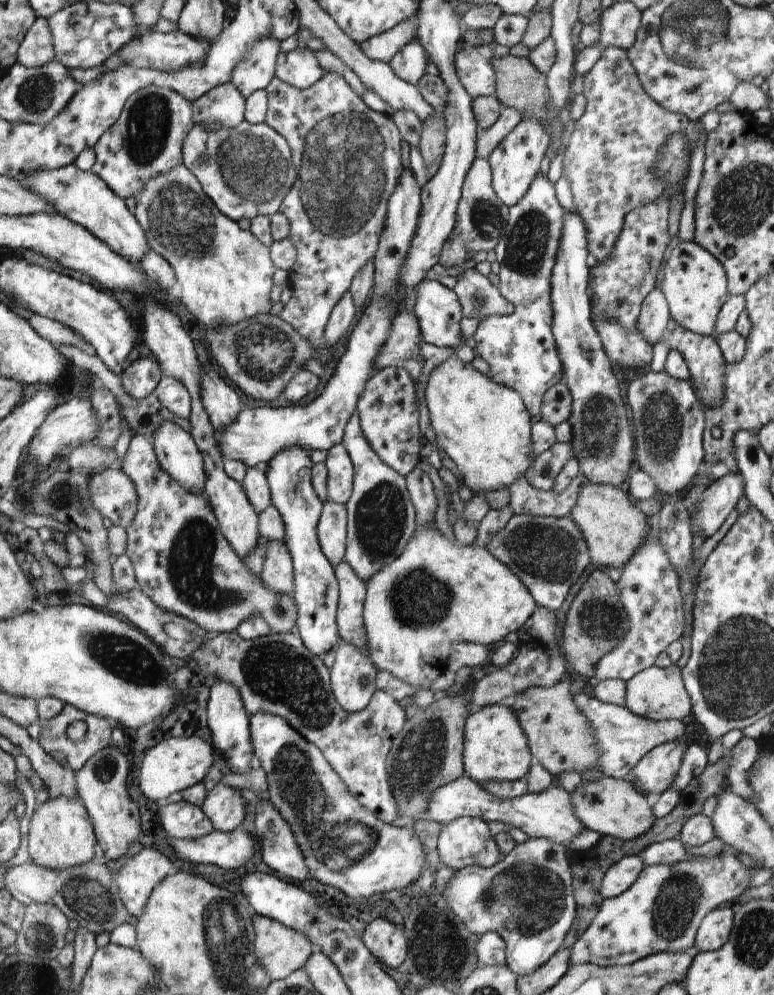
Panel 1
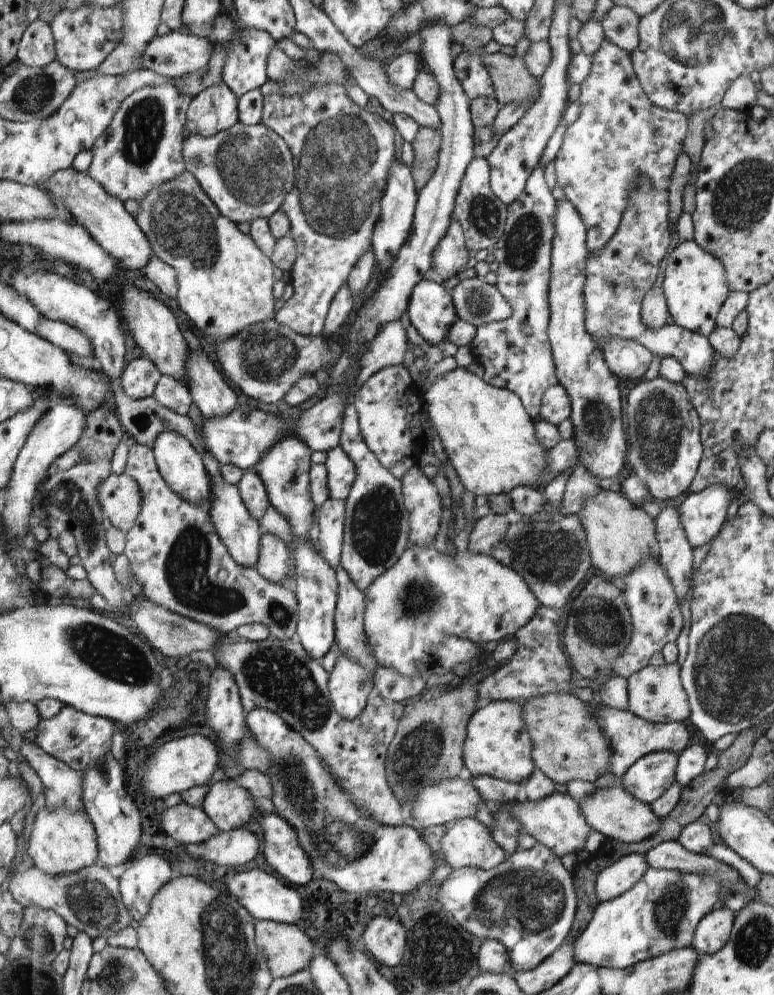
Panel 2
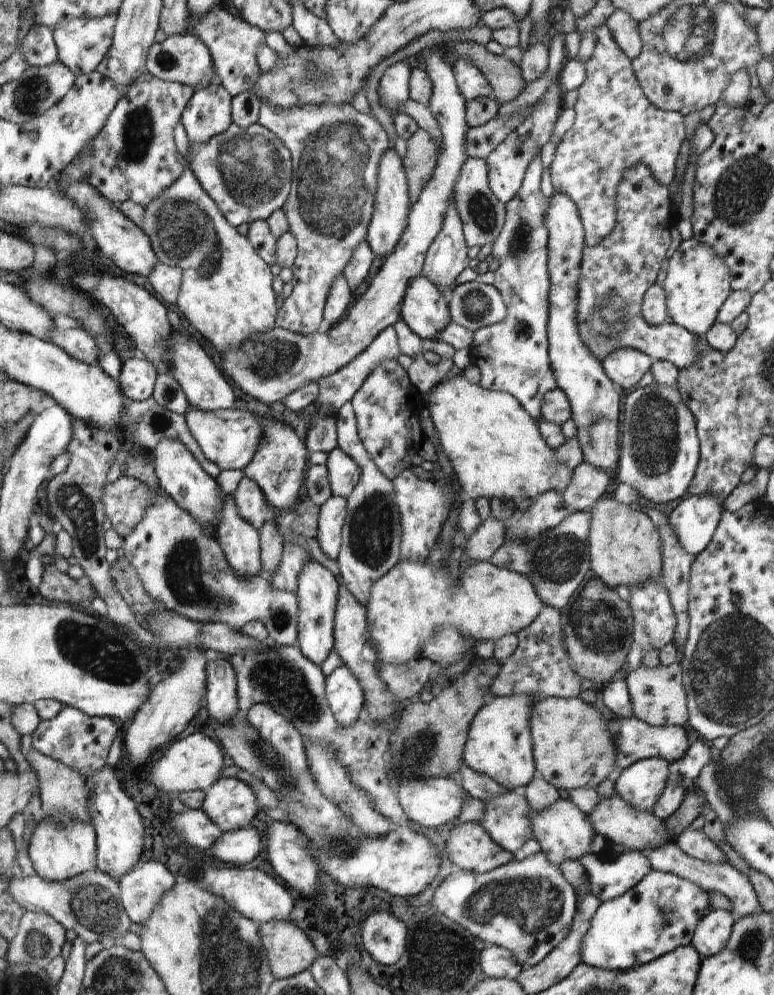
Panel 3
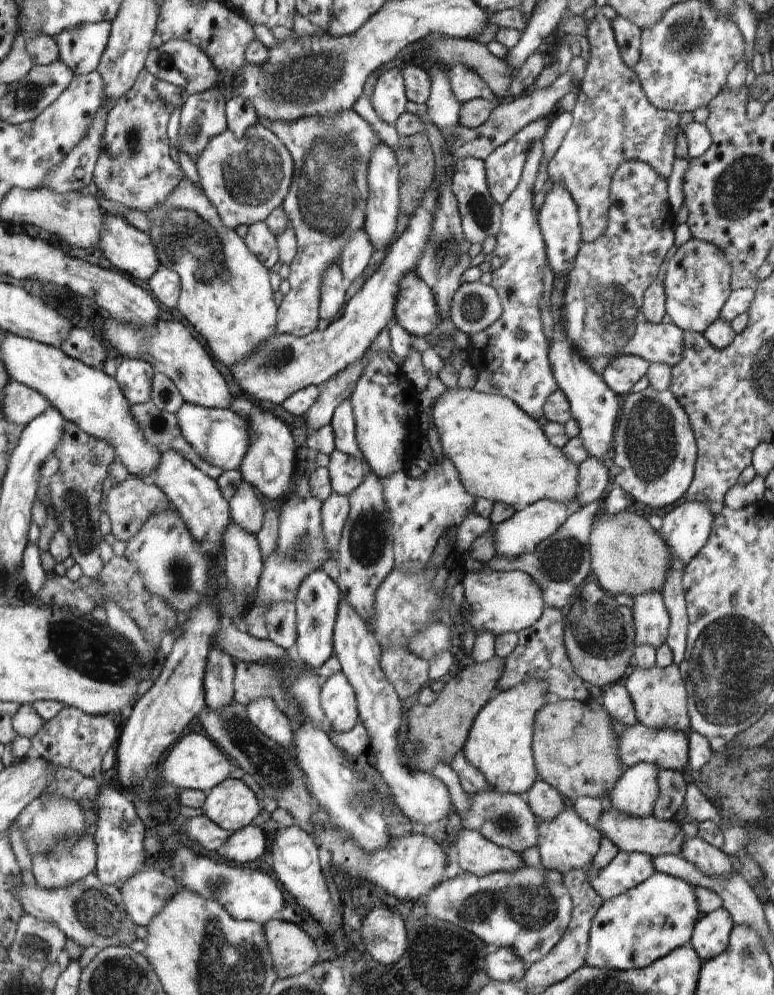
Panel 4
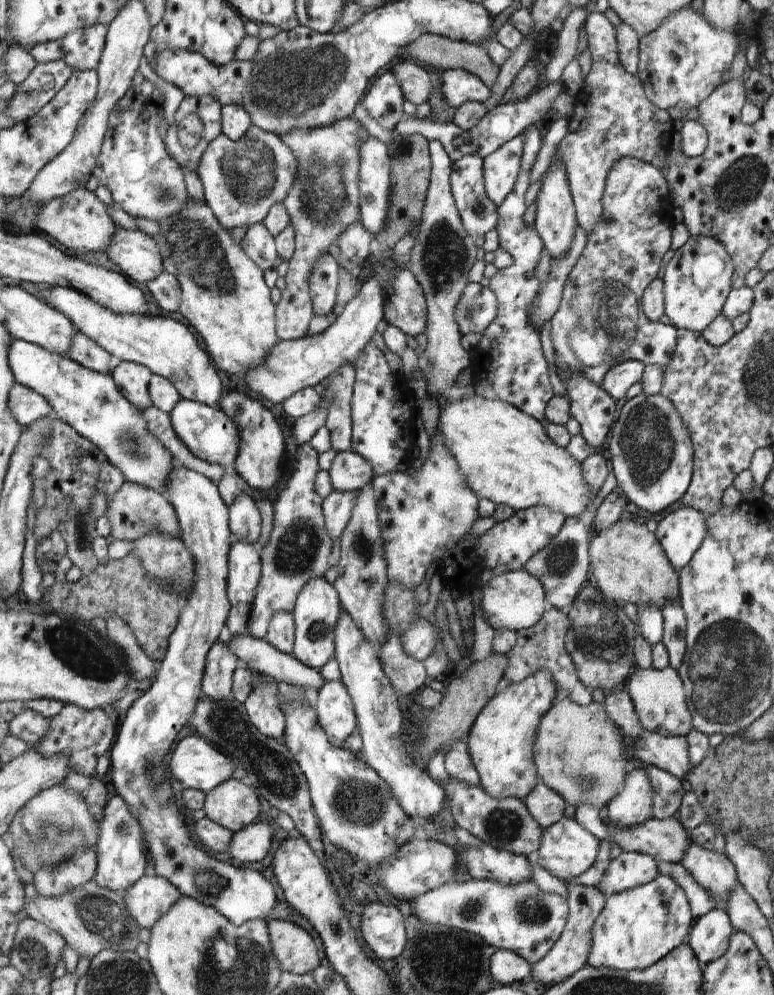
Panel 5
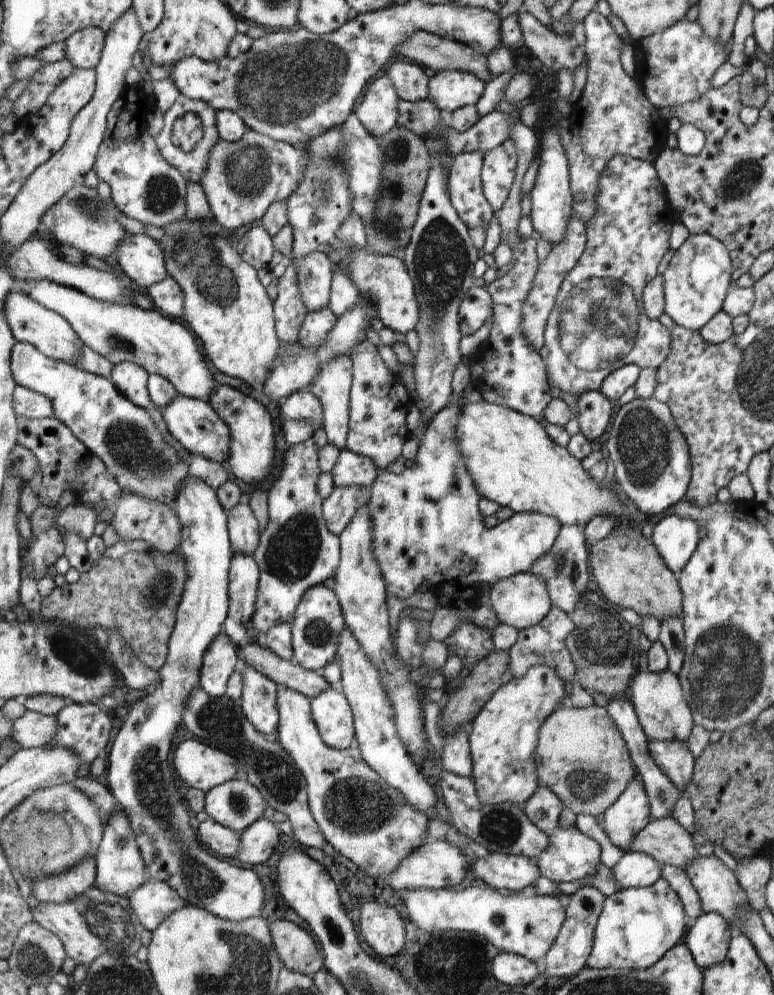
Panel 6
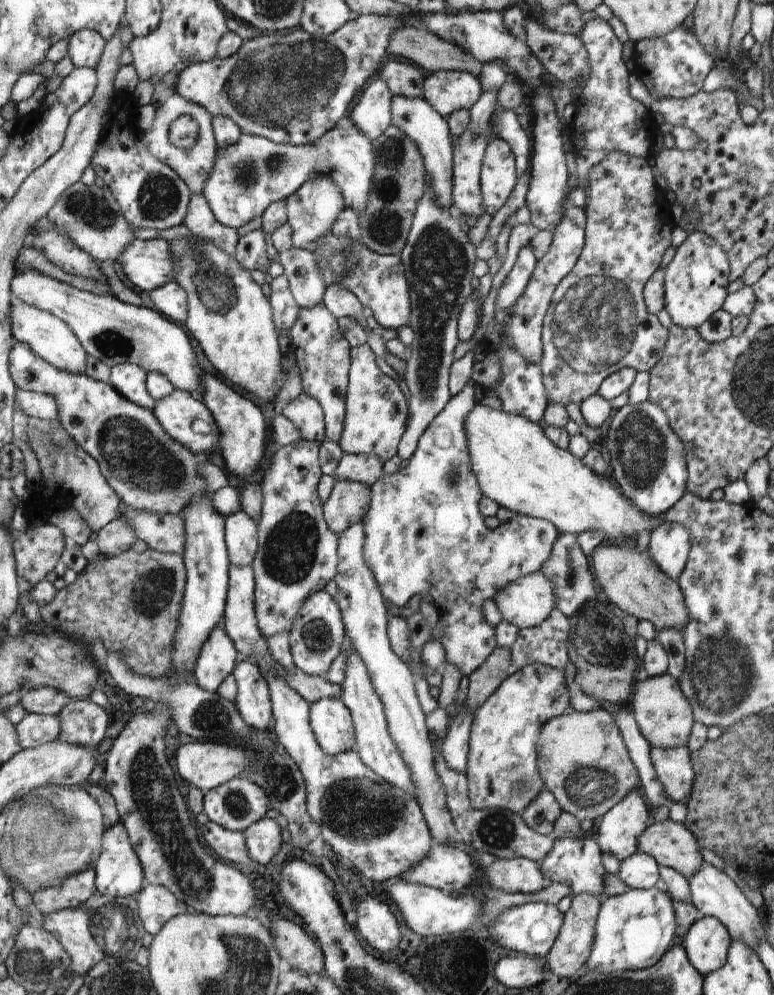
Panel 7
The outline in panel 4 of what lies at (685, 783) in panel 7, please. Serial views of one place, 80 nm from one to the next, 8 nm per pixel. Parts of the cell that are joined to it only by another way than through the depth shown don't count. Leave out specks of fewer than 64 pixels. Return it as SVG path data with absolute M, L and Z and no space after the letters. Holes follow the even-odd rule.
M637 722L631 727L619 727L619 733L621 735L619 759L625 768L638 763L652 763L660 769L686 772L689 759L689 740L683 732L671 729L654 729Z

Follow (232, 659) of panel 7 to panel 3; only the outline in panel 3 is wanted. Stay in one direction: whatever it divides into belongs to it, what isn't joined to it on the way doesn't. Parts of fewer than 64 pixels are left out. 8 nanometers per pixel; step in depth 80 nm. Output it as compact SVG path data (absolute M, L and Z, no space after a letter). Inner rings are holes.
M216 658L208 663L208 694L206 708L209 716L226 722L238 712L240 697L237 692L237 673L228 659Z

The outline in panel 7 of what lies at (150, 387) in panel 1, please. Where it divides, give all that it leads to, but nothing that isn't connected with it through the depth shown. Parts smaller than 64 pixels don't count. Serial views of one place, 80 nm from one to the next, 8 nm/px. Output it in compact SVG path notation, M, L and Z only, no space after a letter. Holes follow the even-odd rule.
M120 363L111 367L108 382L123 397L150 411L156 406L148 389L148 373L134 363Z

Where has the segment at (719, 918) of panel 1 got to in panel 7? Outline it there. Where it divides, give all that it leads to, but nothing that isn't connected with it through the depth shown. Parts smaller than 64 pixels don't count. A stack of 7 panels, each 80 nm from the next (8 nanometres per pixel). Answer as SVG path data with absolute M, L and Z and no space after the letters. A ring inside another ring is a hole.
M703 916L679 943L686 949L690 964L705 977L726 964L731 941L728 929L718 919Z

